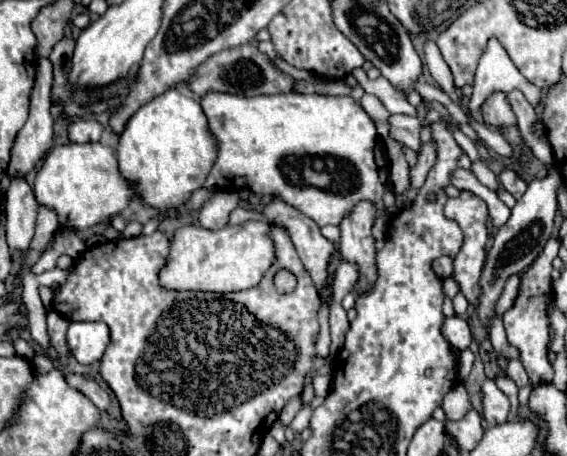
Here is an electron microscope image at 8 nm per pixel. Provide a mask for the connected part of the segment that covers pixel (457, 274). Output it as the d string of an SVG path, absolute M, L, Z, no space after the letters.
M461 190L461 194L457 198L447 198L447 202L443 206L443 214L445 214L445 218L455 220L461 226L461 230L465 232L463 246L461 246L459 254L453 258L453 276L451 278L459 284L459 290L465 294L469 304L477 304L477 292L479 292L477 280L481 276L481 268L483 268L483 262L485 262L485 246L487 246L487 240L489 240L487 204L479 196L475 196L473 192Z

